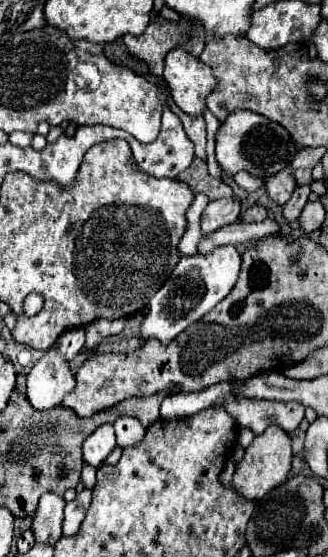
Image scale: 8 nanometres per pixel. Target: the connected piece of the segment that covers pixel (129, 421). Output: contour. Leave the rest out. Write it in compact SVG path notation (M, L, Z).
M120 416L114 422L114 428L116 428L116 443L123 449L138 444L146 432L146 428L134 416Z

